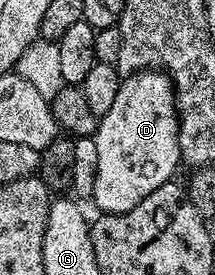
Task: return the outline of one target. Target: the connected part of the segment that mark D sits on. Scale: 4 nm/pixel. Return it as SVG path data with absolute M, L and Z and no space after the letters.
M161 70L136 72L133 76L125 77L116 94L116 102L112 102L112 110L101 116L92 139L96 142L98 159L96 186L92 197L92 203L99 208L97 211L102 214L120 214L144 202L152 190L167 183L162 177L162 156L174 156L179 161L182 158L178 149L178 106L170 77Z

